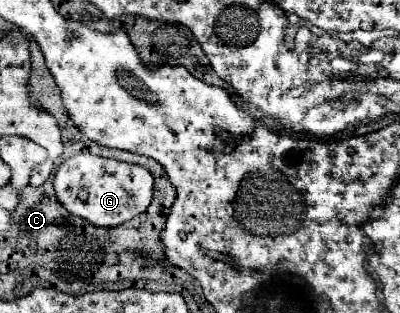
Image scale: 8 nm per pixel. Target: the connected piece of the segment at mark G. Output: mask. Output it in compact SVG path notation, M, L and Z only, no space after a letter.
M79 154L65 160L55 174L53 186L59 202L71 216L105 228L119 226L145 212L153 196L153 176L145 168L93 154Z

